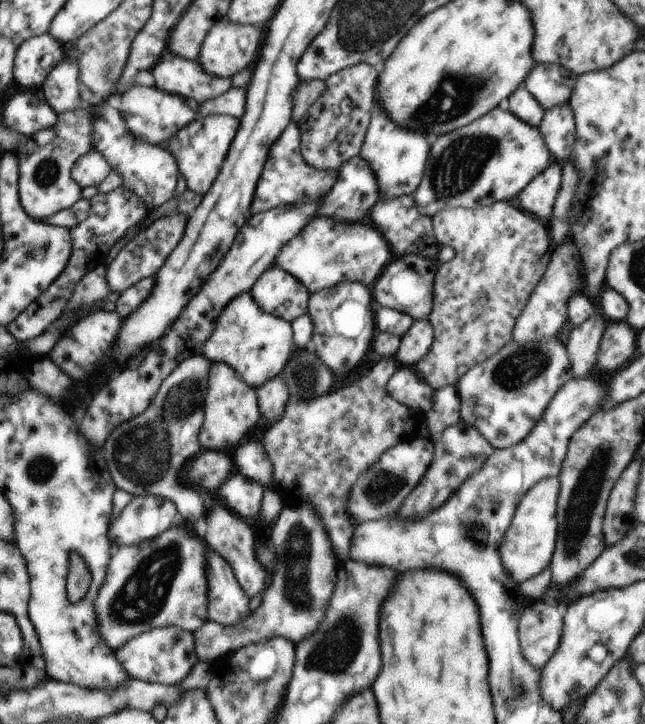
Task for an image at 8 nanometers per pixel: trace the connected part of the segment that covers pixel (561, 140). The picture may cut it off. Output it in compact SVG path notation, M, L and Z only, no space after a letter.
M561 104L548 109L538 126L552 160L557 162L568 160L576 142L574 114L568 106L569 104Z

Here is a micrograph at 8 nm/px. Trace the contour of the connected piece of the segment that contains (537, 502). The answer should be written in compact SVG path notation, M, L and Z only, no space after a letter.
M557 477L545 478L534 484L520 500L516 514L512 518L512 526L508 526L502 544L500 556L508 574L520 584L548 568L555 551L558 538L557 498L559 480Z

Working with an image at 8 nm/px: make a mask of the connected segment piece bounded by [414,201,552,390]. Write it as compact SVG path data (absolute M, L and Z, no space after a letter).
M508 201L477 209L458 207L442 210L434 216L434 236L440 244L454 248L456 256L438 264L433 288L433 311L428 318L434 331L433 343L414 370L422 374L433 389L439 390L456 385L460 372L464 374L474 364L484 362L512 340L522 306L528 304L530 294L546 272L552 256L552 244L548 242L548 230L540 220L534 220L530 214L518 210Z

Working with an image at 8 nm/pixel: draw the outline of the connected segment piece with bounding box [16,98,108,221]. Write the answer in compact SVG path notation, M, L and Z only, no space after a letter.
M106 98L92 109L84 106L80 110L63 112L57 116L57 123L52 128L22 136L16 150L19 157L18 193L24 212L35 221L48 221L53 214L71 207L83 196L83 189L71 177L71 168L76 159L94 149L92 132L97 119L96 112L107 106Z

